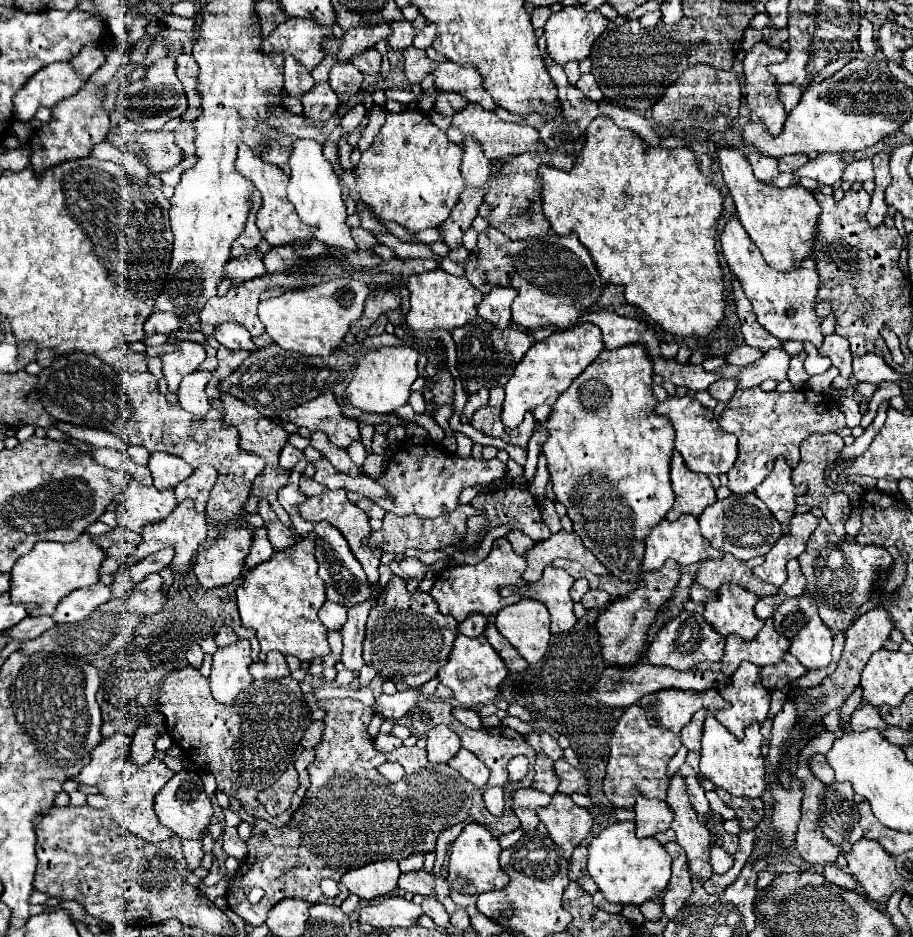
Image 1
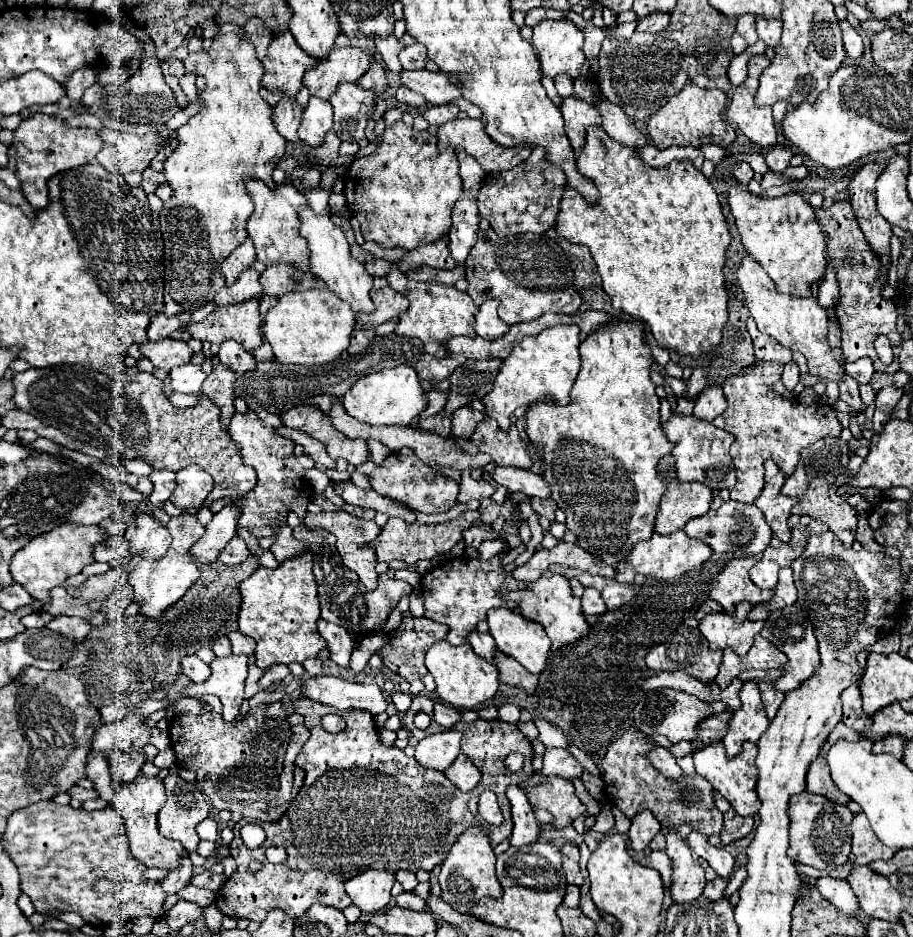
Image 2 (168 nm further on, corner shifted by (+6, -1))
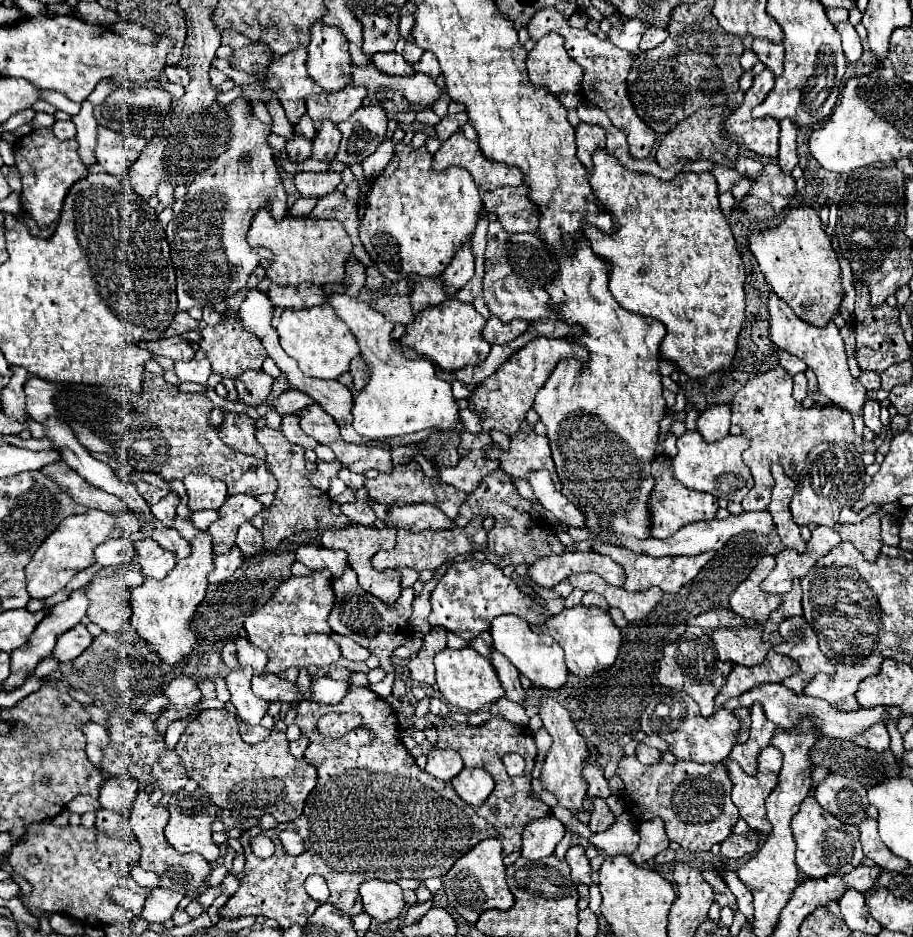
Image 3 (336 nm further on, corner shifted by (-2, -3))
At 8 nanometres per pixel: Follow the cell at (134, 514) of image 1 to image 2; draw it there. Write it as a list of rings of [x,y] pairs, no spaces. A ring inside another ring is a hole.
[[[137,513],[135,525],[127,525],[125,537],[131,541],[131,553],[139,553],[145,559],[163,557],[171,543],[167,527],[149,513]]]

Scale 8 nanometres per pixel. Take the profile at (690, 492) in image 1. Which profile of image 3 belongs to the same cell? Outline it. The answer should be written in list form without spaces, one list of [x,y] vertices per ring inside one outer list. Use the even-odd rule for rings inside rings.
[[[657,455],[653,461],[653,479],[655,487],[651,491],[651,501],[649,501],[649,515],[651,515],[651,537],[655,539],[667,539],[675,531],[679,531],[683,525],[703,521],[703,519],[713,519],[719,505],[713,495],[705,495],[699,491],[685,489],[673,475],[673,467],[667,455]]]

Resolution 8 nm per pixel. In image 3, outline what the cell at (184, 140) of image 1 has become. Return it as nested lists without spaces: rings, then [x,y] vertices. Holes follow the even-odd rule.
[[[171,183],[159,185],[157,197],[159,197],[159,201],[161,201],[163,207],[173,207],[173,203],[175,203],[175,199],[173,199],[173,185]]]

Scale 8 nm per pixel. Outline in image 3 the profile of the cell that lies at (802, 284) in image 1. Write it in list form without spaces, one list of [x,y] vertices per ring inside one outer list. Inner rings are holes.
[[[775,293],[769,295],[769,313],[771,313],[771,329],[769,329],[771,341],[779,349],[783,349],[791,355],[797,355],[801,361],[807,363],[809,369],[813,369],[813,373],[817,375],[817,381],[819,381],[819,391],[823,395],[827,395],[833,405],[849,411],[851,415],[863,415],[863,403],[867,397],[867,389],[849,373],[845,345],[843,345],[843,339],[841,339],[835,323],[831,321],[827,327],[813,327],[813,325],[797,319],[797,315],[791,311],[791,307],[787,303],[783,303],[779,297],[775,297]]]

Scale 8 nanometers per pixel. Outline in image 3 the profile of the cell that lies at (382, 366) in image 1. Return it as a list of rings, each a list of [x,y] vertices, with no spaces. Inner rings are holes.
[[[335,293],[329,297],[333,311],[347,323],[361,347],[361,359],[369,369],[367,385],[355,399],[353,405],[353,427],[365,439],[391,439],[423,429],[435,429],[441,433],[457,431],[461,433],[465,425],[461,423],[459,407],[451,395],[451,383],[435,375],[435,365],[429,359],[410,359],[392,343],[393,323],[381,313],[373,311],[369,303],[359,297],[349,297]]]

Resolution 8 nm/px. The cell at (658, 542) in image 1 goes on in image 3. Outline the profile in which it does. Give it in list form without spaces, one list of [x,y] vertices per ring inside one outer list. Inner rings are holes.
[[[591,541],[593,543],[593,549],[597,553],[603,553],[607,557],[611,557],[613,561],[621,563],[625,573],[627,573],[627,581],[625,581],[625,589],[627,591],[647,591],[651,587],[659,587],[663,589],[665,593],[679,593],[681,587],[689,581],[695,579],[695,575],[705,567],[705,563],[709,559],[713,559],[715,551],[707,551],[707,553],[701,553],[701,555],[695,555],[695,557],[649,557],[649,555],[637,555],[633,551],[627,551],[627,549],[621,549],[621,547],[611,547],[611,545],[601,545],[597,541]]]

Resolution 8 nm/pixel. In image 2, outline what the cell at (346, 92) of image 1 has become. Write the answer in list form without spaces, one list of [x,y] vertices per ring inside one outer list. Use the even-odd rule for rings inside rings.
[[[343,83],[335,89],[329,103],[335,109],[333,131],[339,139],[359,143],[365,137],[365,125],[375,103],[375,93],[357,83]]]

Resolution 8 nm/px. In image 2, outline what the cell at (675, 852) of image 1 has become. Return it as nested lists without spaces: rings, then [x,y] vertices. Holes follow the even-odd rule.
[[[631,849],[629,853],[631,853],[631,857],[635,861],[639,861],[643,865],[651,865],[653,869],[657,869],[661,873],[661,879],[663,879],[663,887],[665,889],[671,887],[671,873],[673,873],[673,869],[671,869],[671,859],[667,857],[665,851],[651,851],[649,855],[645,855],[645,853],[637,853],[637,851]]]

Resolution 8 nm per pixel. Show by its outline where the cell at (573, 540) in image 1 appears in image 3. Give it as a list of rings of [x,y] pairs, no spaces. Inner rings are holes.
[[[567,551],[563,555],[543,557],[533,567],[529,567],[531,579],[545,589],[551,589],[563,579],[577,573],[597,573],[615,587],[623,587],[625,583],[623,567],[613,559],[609,559],[607,555],[599,555],[599,553]]]

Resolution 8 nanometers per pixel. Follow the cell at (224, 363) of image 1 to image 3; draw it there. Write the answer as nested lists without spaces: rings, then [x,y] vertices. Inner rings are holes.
[[[225,413],[225,423],[219,431],[219,437],[223,439],[225,445],[235,447],[239,453],[253,455],[257,459],[265,459],[265,451],[255,439],[255,427],[253,421],[245,415],[235,415],[235,413]]]

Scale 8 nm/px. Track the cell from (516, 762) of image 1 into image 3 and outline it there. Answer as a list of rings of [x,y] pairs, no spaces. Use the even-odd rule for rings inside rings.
[[[509,753],[509,755],[505,755],[505,757],[503,757],[503,763],[505,763],[507,773],[509,773],[511,777],[515,777],[515,775],[521,775],[521,773],[523,773],[525,761],[523,761],[523,757],[521,757],[519,753]]]

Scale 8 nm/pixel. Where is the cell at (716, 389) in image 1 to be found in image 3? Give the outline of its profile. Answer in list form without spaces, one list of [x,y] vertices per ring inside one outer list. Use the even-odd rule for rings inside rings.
[[[717,405],[703,411],[697,419],[697,431],[705,441],[719,441],[729,433],[731,409],[729,405]]]

